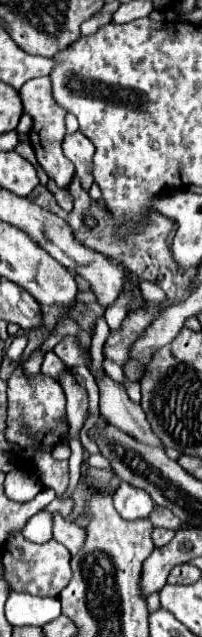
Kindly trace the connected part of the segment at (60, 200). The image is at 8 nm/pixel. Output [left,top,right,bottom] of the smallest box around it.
[47,178,73,212]

